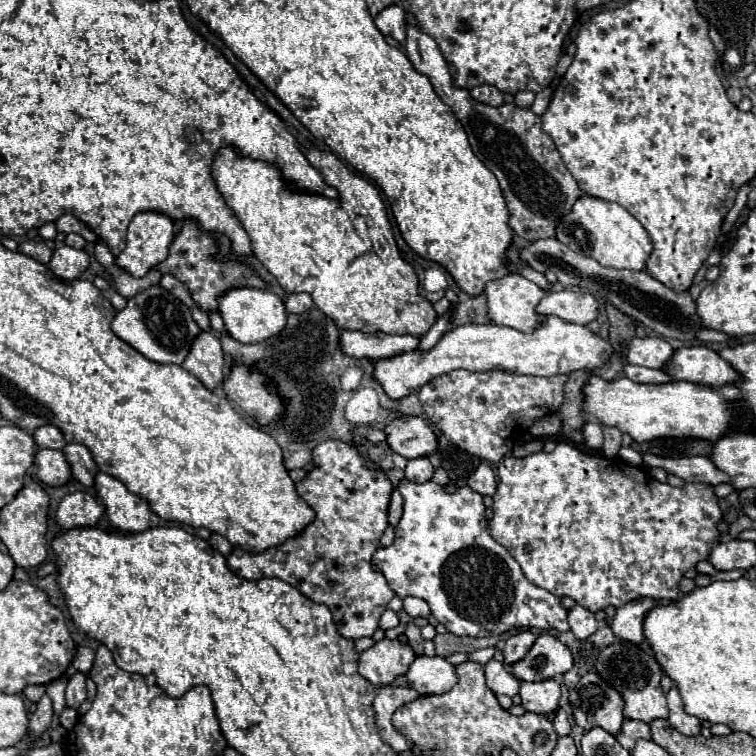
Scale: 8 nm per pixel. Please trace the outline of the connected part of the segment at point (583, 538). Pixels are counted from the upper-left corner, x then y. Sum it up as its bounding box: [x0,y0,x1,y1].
[489,443,723,611]

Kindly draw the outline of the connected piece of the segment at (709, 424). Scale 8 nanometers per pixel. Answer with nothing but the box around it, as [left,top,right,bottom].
[583,375,739,443]

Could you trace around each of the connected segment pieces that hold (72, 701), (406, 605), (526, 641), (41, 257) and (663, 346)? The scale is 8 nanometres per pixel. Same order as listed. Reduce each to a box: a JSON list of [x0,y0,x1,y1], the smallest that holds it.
[[67,673,87,709],[403,597,431,617],[503,631,535,667],[19,239,51,263],[627,337,675,369]]

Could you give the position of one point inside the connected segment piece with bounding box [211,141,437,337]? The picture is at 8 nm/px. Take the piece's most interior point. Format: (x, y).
(342, 251)

